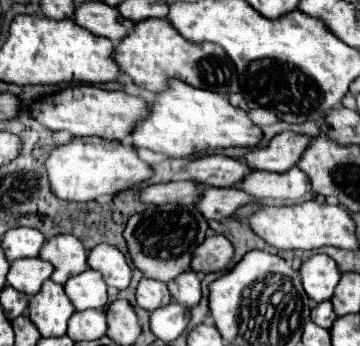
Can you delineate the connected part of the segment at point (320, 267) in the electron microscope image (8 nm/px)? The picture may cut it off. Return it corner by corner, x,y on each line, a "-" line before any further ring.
316,254
308,258
300,266
300,274
306,294
317,303
330,300
334,296
334,288
342,276
336,262
326,254

